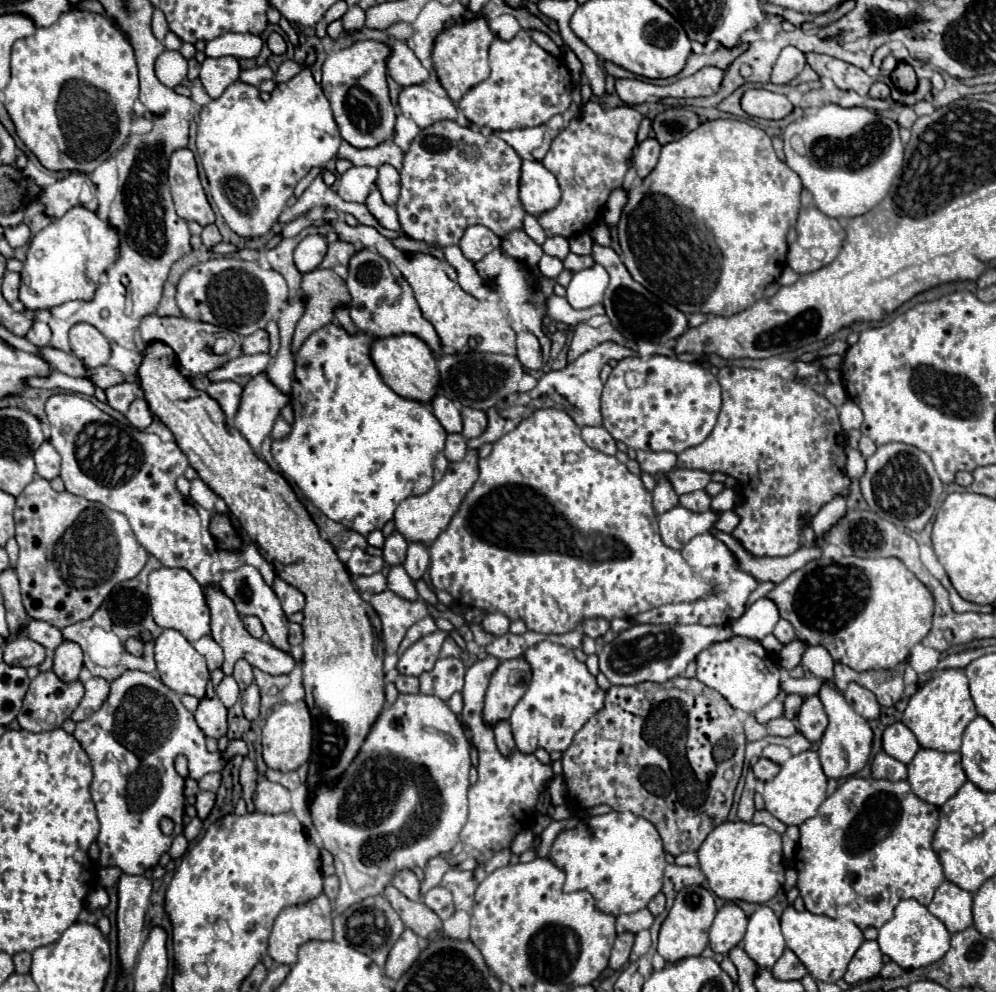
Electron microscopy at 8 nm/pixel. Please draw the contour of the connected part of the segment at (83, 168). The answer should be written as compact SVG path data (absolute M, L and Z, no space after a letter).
M72 8L72 10L64 12L64 16L60 16L56 20L56 24L52 24L48 28L38 28L32 36L14 42L14 46L12 46L12 80L4 88L4 94L6 94L6 110L10 112L10 118L16 124L18 136L38 156L38 160L48 170L78 170L78 172L90 174L104 160L114 156L114 152L118 152L130 136L132 104L138 98L138 68L136 68L136 60L134 60L134 50L132 50L130 42L126 42L126 38L120 34L120 30L108 18L104 18L102 14L96 14L96 12L86 12L86 10Z

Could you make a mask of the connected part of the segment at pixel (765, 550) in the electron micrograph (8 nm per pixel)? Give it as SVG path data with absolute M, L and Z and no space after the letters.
M724 366L718 372L718 382L722 386L722 410L718 414L718 422L710 436L684 452L678 454L678 468L696 468L696 470L706 470L706 472L724 472L728 476L738 478L738 492L744 496L744 502L736 504L736 514L740 516L740 524L734 530L734 536L750 550L754 556L788 556L800 548L800 532L804 518L810 520L826 502L830 502L836 494L846 494L850 486L850 478L846 476L846 454L844 454L844 440L840 436L840 422L838 422L838 412L836 408L820 394L804 386L802 382L786 382L780 376L766 376L762 370L752 370L752 368L738 368L738 366Z

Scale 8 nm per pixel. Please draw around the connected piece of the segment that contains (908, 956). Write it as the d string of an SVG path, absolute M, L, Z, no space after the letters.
M910 898L910 900L900 900L900 904L894 908L894 916L880 928L878 944L880 950L890 960L894 960L904 970L912 970L912 968L924 968L940 960L950 948L950 932L946 930L942 920L938 920L928 912L924 904Z

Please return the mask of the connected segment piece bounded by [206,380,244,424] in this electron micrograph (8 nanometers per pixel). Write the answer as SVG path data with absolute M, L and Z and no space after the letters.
M222 380L222 382L210 382L206 392L220 404L220 408L224 410L226 414L226 420L232 424L236 412L238 412L238 406L240 406L240 396L242 396L242 390L244 386L242 384L236 384L232 380Z

